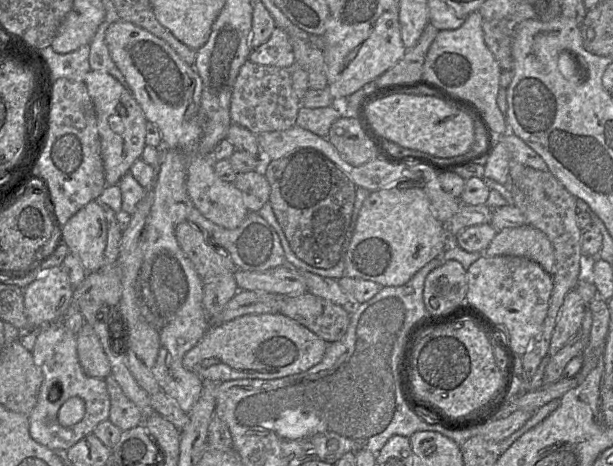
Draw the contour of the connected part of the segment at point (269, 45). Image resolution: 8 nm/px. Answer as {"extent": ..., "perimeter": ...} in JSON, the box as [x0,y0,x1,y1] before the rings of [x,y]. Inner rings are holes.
{"extent":[249,27,295,67],"perimeter":[[[276,27],[265,43],[252,49],[249,60],[266,66],[292,67],[295,57],[289,35],[281,28]]]}

